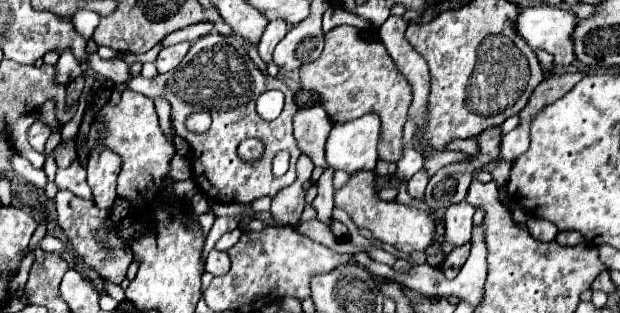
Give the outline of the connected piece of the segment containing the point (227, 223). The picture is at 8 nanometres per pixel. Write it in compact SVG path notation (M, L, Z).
M241 216L234 217L216 217L215 222L207 235L206 243L204 245L204 249L202 250L203 261L205 262L208 253L214 248L216 241L227 233L228 231L232 231L238 228Z

